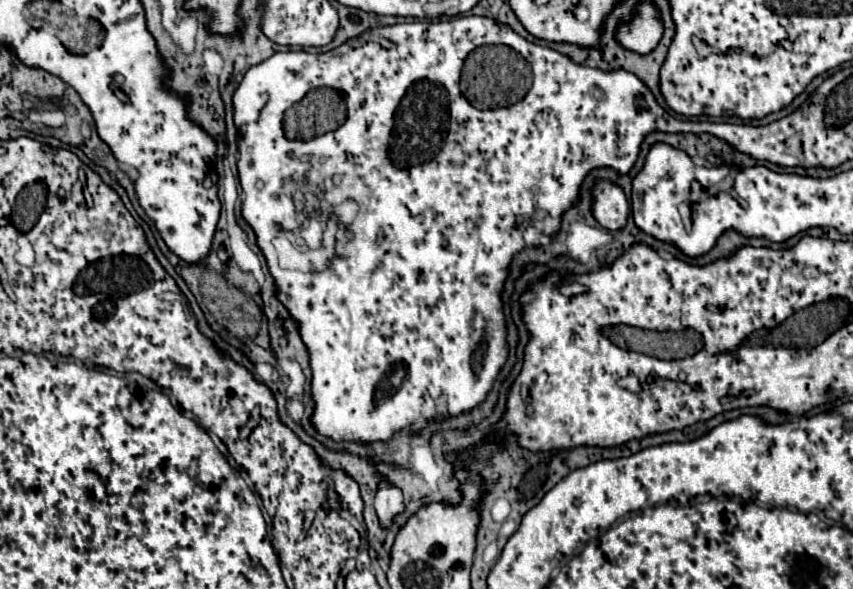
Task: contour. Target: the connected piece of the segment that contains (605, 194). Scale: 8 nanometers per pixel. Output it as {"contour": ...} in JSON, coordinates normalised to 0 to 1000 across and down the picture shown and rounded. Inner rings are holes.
{"contour":[[[712,304],[695,314],[695,348],[693,362],[707,389],[726,392],[737,365],[737,345],[730,321]]]}

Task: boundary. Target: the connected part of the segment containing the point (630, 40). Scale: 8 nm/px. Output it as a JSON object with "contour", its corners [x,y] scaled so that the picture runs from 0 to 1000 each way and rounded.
{"contour":[[[754,2],[747,8],[744,32],[733,46],[726,46],[723,66],[728,70],[730,80],[740,87],[761,90],[763,83],[768,83],[775,59],[777,59],[777,39],[773,32],[770,15],[763,5]]]}

